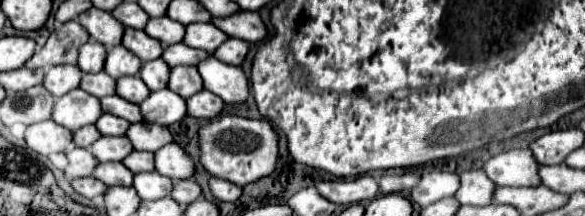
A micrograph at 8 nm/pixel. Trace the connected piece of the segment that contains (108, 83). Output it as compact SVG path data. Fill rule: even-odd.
M107 72L85 74L83 80L81 80L81 88L83 88L85 92L97 96L97 98L117 94L117 92L115 92L115 86L117 86L117 82L111 80L111 76L107 76Z

